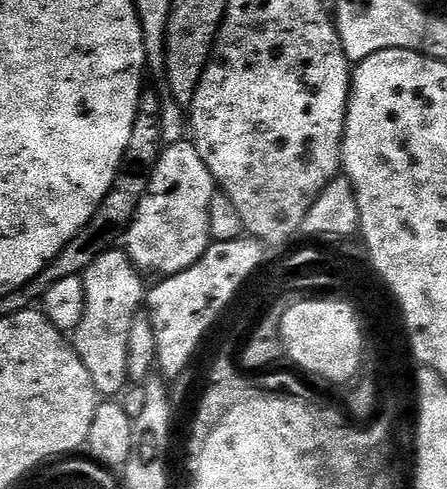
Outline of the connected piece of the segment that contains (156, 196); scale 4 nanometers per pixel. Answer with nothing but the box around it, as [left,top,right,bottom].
[124,140,215,277]

